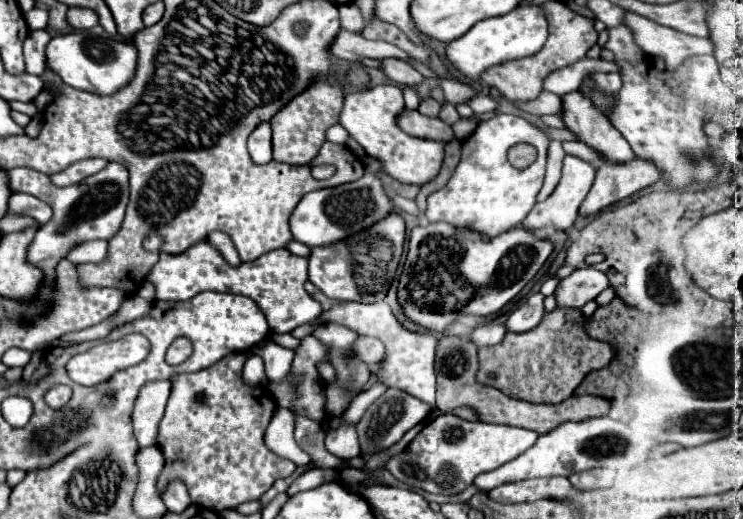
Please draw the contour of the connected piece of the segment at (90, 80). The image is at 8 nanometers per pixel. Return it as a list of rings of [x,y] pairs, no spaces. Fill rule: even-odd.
[[[91,32],[57,34],[47,44],[47,68],[57,72],[61,80],[77,90],[91,92],[97,96],[115,94],[119,88],[129,84],[137,70],[137,48],[133,42],[117,36],[97,36]]]

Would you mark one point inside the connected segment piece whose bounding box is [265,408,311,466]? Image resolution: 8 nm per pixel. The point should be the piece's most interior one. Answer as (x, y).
(279, 437)

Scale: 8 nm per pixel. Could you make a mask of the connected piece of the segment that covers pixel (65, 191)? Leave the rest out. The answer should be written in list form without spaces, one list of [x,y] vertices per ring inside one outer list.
[[[109,162],[105,170],[85,178],[85,182],[79,182],[77,186],[69,188],[57,188],[51,184],[49,176],[37,174],[33,170],[25,168],[15,168],[7,172],[9,186],[13,192],[29,192],[39,198],[45,198],[53,206],[53,222],[43,224],[33,242],[29,244],[27,250],[27,260],[29,264],[37,266],[45,276],[43,276],[43,288],[45,294],[53,288],[53,266],[77,244],[85,240],[109,240],[121,226],[121,220],[125,216],[125,208],[129,202],[129,172],[123,164],[119,162]]]

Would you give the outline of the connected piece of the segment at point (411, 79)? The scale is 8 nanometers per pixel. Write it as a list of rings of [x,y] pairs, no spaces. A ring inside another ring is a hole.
[[[385,58],[383,60],[383,72],[391,80],[401,82],[401,84],[407,84],[407,86],[419,86],[421,82],[425,82],[425,76],[421,72],[417,72],[407,62],[397,60],[397,58]]]

